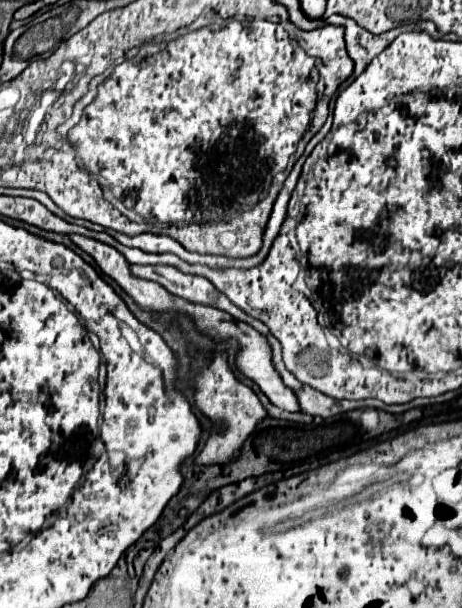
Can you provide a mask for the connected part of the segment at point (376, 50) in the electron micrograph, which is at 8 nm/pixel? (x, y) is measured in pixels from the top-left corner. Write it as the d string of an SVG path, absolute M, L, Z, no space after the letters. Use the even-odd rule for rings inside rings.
M335 17L335 25L345 27L347 53L355 63L353 77L357 77L369 65L369 61L385 49L385 45L389 45L399 33L403 33L403 27L397 27L397 29L383 33L383 35L371 35L363 27L355 25L355 21L345 19L345 17Z

